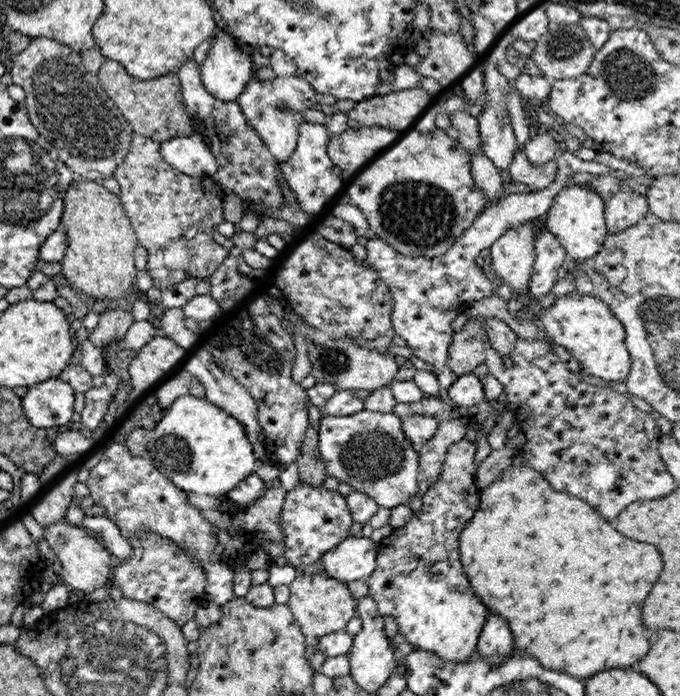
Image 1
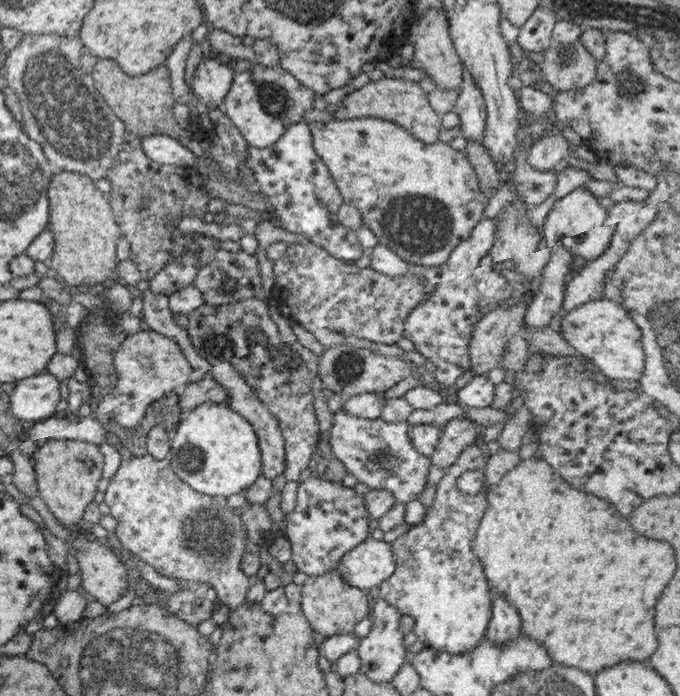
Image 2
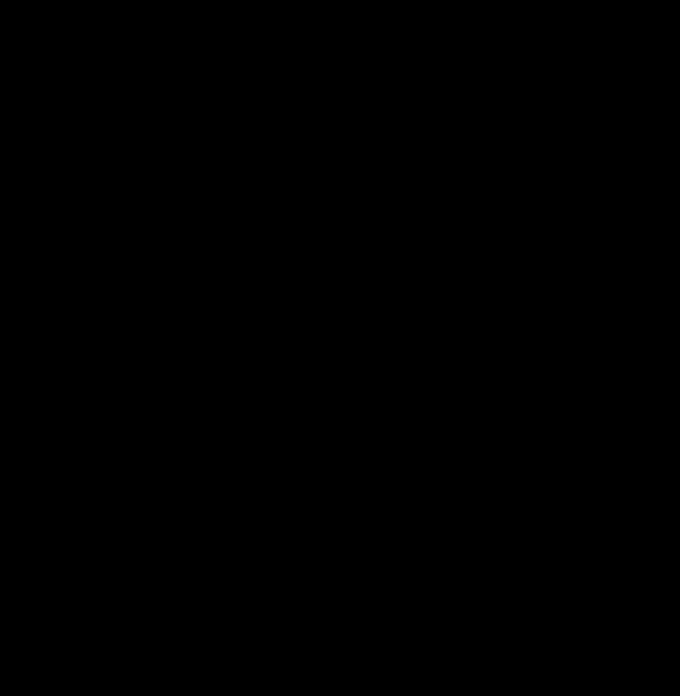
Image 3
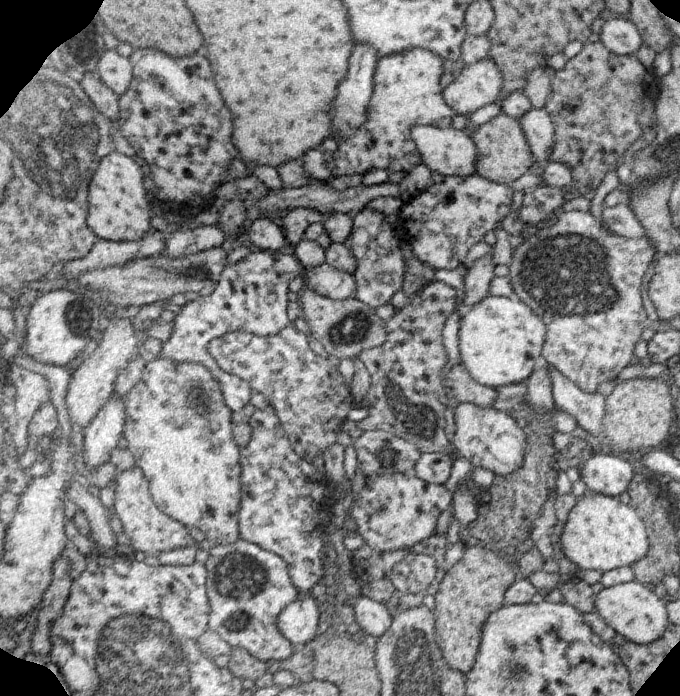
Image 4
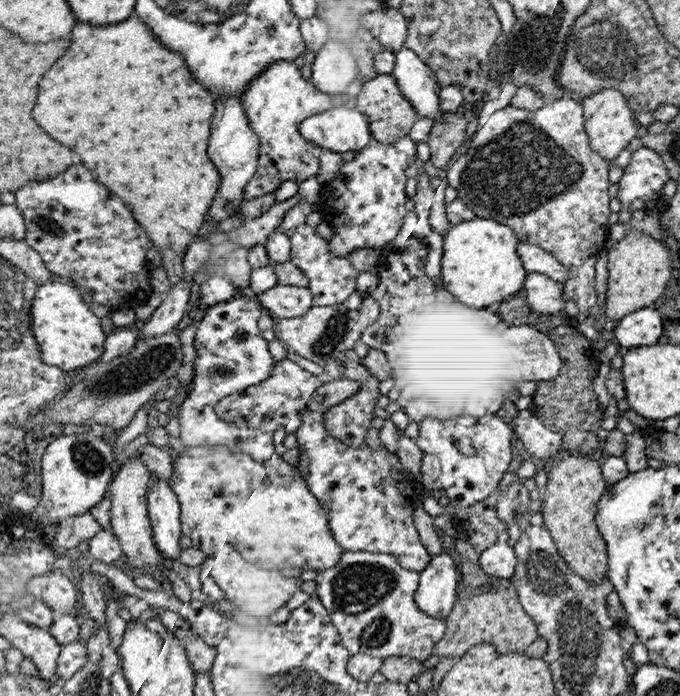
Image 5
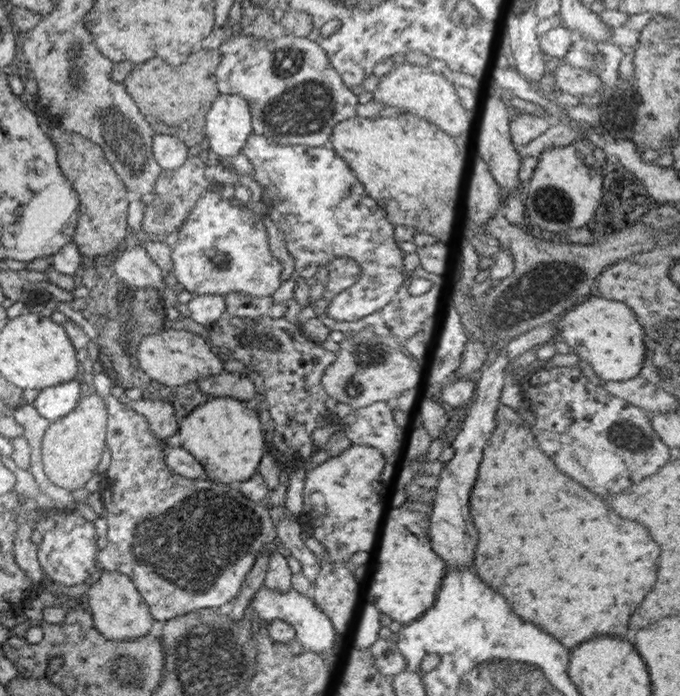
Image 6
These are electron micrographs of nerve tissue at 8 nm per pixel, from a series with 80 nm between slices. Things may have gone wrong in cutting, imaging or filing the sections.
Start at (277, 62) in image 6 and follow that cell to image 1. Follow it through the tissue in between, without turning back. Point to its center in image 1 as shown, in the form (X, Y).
(273, 110)

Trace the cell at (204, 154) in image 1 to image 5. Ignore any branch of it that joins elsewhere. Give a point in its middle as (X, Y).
(499, 559)

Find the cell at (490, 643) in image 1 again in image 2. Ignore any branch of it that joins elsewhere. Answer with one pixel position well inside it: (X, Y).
(504, 625)

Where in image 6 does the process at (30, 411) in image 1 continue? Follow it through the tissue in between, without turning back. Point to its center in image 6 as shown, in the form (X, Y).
(55, 403)

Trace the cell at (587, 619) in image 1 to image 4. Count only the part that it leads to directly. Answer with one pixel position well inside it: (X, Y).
(279, 42)

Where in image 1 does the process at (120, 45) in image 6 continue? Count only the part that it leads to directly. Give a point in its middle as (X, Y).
(150, 30)

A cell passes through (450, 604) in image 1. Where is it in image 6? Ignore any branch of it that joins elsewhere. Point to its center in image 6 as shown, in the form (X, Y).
(409, 575)

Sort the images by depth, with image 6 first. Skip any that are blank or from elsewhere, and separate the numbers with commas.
6, 5, 4, 2, 1

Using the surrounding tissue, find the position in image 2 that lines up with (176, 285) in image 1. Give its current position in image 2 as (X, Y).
(156, 276)

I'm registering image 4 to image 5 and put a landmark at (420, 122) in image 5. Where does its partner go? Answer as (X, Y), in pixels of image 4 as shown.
(523, 180)

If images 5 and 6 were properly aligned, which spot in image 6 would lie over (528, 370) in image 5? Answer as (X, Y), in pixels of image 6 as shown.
(163, 343)

